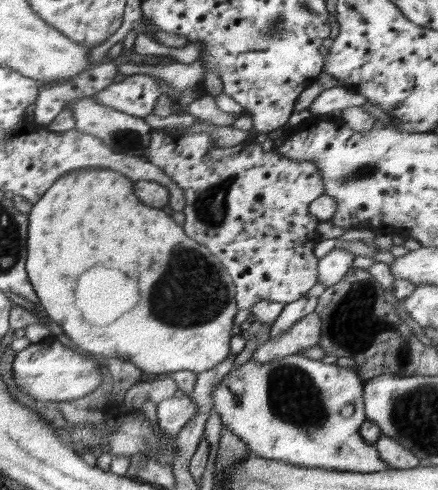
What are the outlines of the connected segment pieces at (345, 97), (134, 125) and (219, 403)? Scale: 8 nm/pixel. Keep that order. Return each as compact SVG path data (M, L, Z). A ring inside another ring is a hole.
M336 85L320 92L308 107L308 110L312 114L325 116L325 114L333 110L342 110L344 108L350 108L350 106L369 108L369 103L362 94L358 94L353 89Z
M93 95L70 100L64 104L64 107L72 107L76 130L100 138L109 147L112 147L112 150L145 159L146 150L151 145L151 127L144 119L126 114L124 111L114 110L110 106L104 106L104 104L96 102Z
M289 355L264 365L249 360L230 372L212 392L213 410L222 418L222 425L248 445L251 454L284 460L294 466L339 470L340 473L385 472L391 469L390 465L384 464L376 446L366 442L360 434L362 423L367 420L362 397L364 386L356 371L324 364L308 356Z

